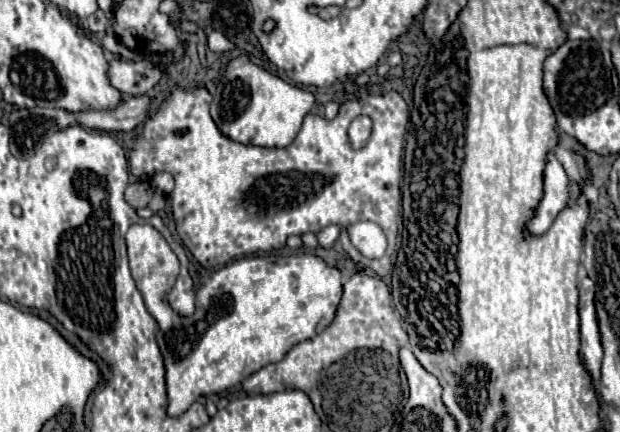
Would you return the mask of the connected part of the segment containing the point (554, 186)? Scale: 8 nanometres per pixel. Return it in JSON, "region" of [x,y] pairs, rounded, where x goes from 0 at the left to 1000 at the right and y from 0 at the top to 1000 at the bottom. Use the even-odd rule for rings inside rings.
{"region":[[[892,352],[882,361],[882,384],[879,384],[879,431],[876,431],[876,458],[869,477],[863,481],[860,500],[847,519],[847,542],[850,546],[873,546],[879,542],[889,519],[895,514],[898,495],[915,481],[918,472],[918,412],[915,398],[908,394],[905,375]]]}

